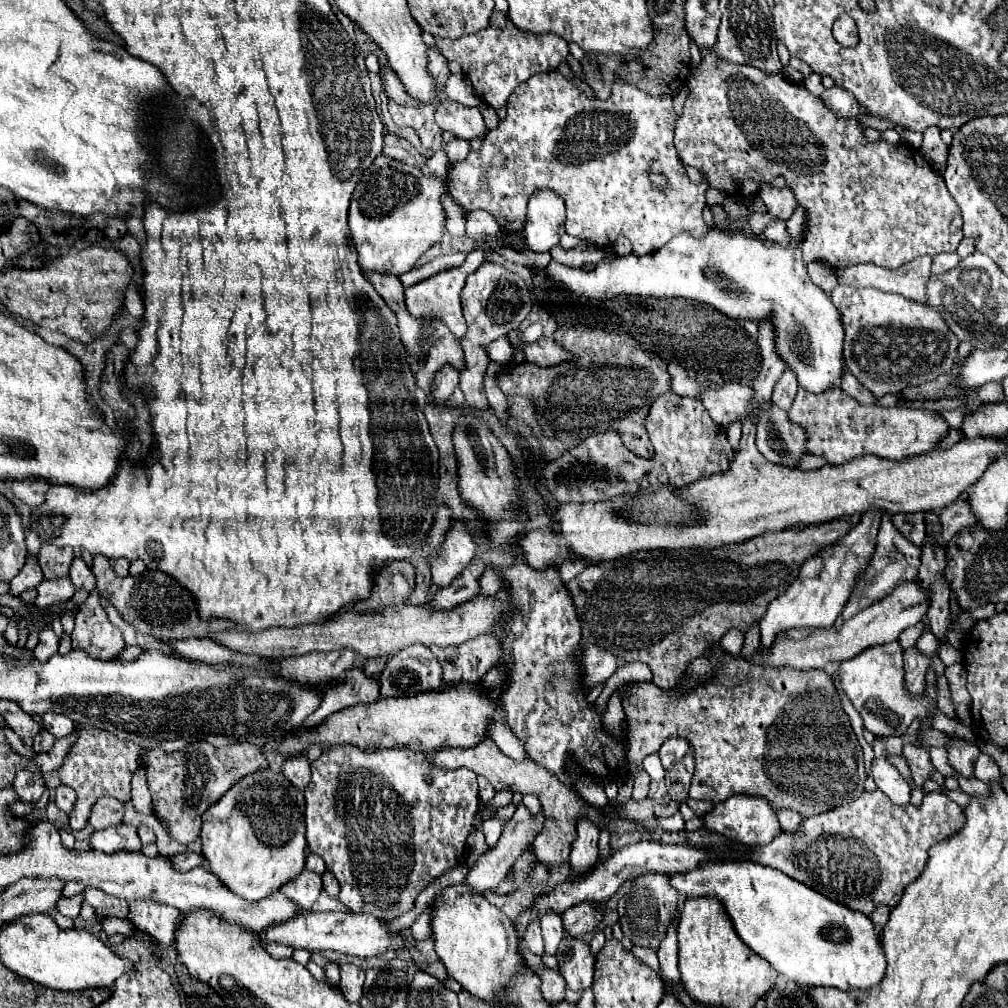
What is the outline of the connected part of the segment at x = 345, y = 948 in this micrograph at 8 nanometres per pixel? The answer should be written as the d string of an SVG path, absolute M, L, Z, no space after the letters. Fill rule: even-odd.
M302 912L294 918L270 926L264 934L258 934L260 942L278 942L288 948L302 948L308 952L324 952L324 950L336 950L342 954L352 954L360 958L368 958L374 954L382 954L390 948L404 950L404 940L400 934L392 934L386 928L386 922L374 920L374 916L366 914L354 914L354 912Z

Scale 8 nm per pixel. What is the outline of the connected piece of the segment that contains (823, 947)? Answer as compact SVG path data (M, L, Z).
M702 862L698 868L670 876L670 886L686 900L714 896L728 912L732 926L742 942L764 958L778 974L794 980L800 986L834 986L834 988L870 988L876 986L886 968L886 960L878 942L878 932L868 916L854 912L842 904L820 896L806 884L778 872L776 868L756 862Z

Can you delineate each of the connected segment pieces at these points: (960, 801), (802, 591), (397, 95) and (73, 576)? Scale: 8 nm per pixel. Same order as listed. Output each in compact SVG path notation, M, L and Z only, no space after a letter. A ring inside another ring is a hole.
M943 786L943 788L944 794L951 800L955 801L962 808L965 808L965 806L967 806L970 802L970 797L966 793L962 792L960 788L953 791L948 790L945 786Z
M878 508L864 512L860 522L848 532L848 536L844 536L838 544L834 544L834 548L826 548L822 554L804 562L798 578L790 584L790 588L782 596L770 602L766 616L760 620L762 652L768 652L774 646L776 636L780 632L788 632L794 628L830 628L836 622L836 618L844 610L844 604L848 602L856 576L866 568L874 552L876 534L880 530L882 516L884 512Z
M384 64L384 66L380 68L380 76L382 76L382 90L384 90L386 98L394 100L398 106L406 106L406 104L410 102L410 96L408 96L408 92L402 88L402 82L400 82L398 76L394 74L394 70L392 70L388 64Z
M76 556L70 566L70 580L76 588L84 588L86 592L92 592L96 588L96 580L80 556Z

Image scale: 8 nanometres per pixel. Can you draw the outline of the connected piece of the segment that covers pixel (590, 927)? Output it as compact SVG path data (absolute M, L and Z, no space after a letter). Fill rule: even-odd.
M588 900L582 904L574 904L566 912L562 912L564 928L574 938L594 932L600 926L602 918L604 918L604 908Z

